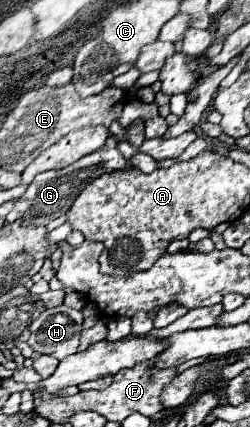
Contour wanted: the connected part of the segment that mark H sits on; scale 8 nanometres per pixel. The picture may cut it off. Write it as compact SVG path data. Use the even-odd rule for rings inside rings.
M61 304L55 310L43 310L29 326L29 346L39 354L51 354L57 360L77 352L83 314Z

